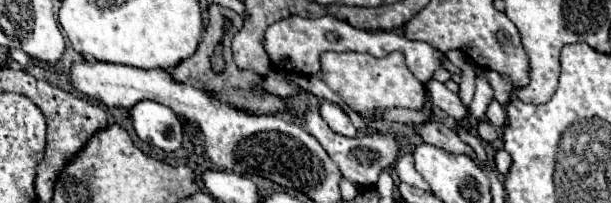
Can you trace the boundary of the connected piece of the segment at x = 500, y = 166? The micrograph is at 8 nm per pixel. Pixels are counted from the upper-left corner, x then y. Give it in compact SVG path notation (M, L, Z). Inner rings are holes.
M499 150L495 154L495 168L501 172L501 174L507 174L509 168L511 168L511 156L507 154L507 150Z

